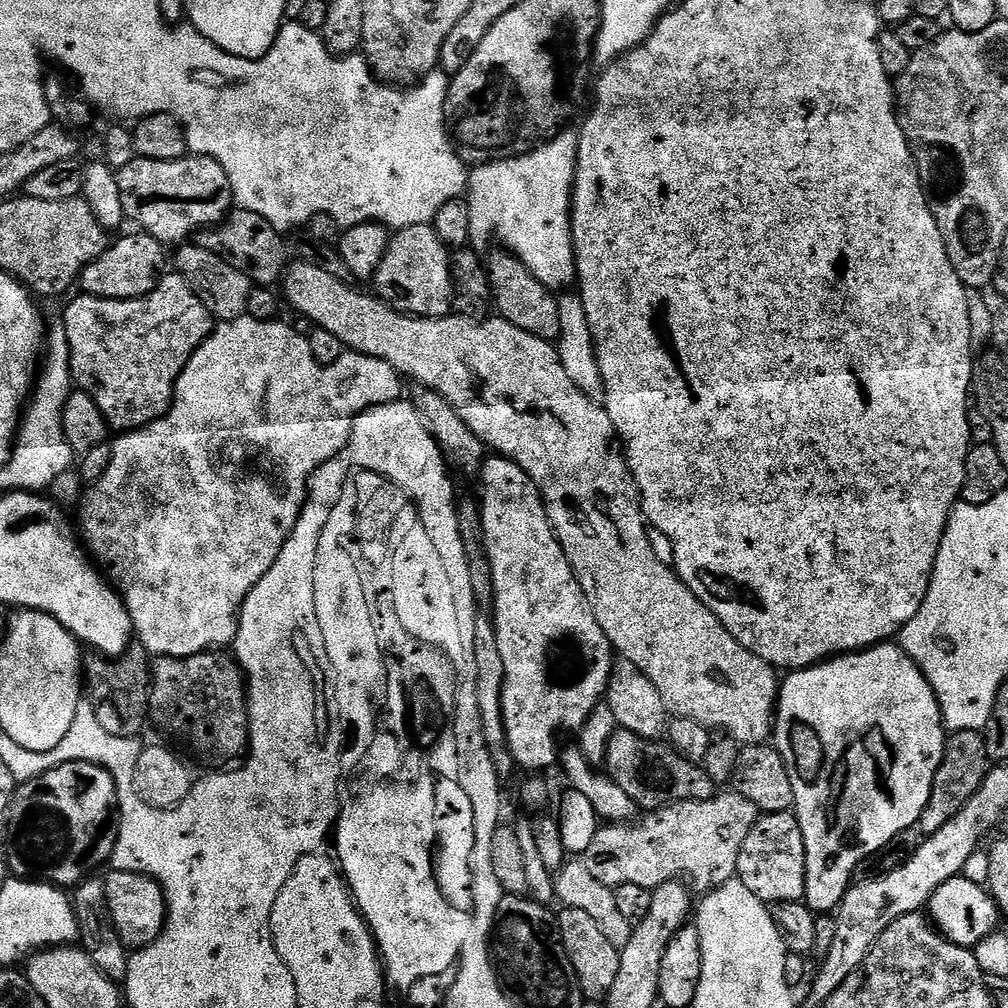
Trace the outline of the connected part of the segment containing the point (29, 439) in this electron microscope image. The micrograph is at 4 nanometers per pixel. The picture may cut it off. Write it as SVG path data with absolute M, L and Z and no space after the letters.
M56 322L53 328L51 325L47 329L46 359L43 361L42 371L35 381L34 395L23 413L20 427L16 433L12 457L8 459L8 467L3 473L9 489L43 493L45 490L51 489L55 480L63 472L73 467L74 453L72 447L66 442L64 433L64 411L66 402L72 396L73 391L70 346L63 323Z

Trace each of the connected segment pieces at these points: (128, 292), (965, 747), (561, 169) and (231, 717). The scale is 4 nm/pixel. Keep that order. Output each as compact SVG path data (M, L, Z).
M135 234L125 240L109 243L108 249L81 272L78 288L81 293L103 300L141 300L160 285L165 275L165 245L147 234Z
M983 731L951 733L944 741L944 757L938 766L934 786L930 790L930 802L918 825L921 837L930 837L938 830L942 830L942 826L950 823L974 798L974 794L988 777L989 771L990 757L985 733Z
M561 134L554 140L549 140L546 144L541 144L532 152L527 152L525 156L515 156L513 160L494 160L490 164L476 166L469 171L468 186L466 189L466 201L470 214L470 230L469 234L473 241L488 240L491 236L497 236L501 240L503 247L511 252L513 256L519 258L526 267L534 274L534 278L538 278L538 282L542 282L545 288L549 290L557 290L556 288L564 288L567 284L575 285L576 278L576 251L572 245L572 192L576 185L576 163L579 158L580 141L575 135Z
M219 651L199 652L193 656L158 656L150 664L150 695L148 710L150 720L168 736L181 740L208 760L217 760L228 766L231 760L239 761L249 751L248 739L248 689L240 665L231 655L219 656Z

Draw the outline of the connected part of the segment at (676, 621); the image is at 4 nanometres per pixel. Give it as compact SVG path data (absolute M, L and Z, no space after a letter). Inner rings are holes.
M307 262L299 263L296 265L293 263L282 277L282 285L284 284L282 296L287 307L289 304L298 315L305 316L312 323L312 326L326 330L334 338L338 338L338 342L342 342L345 349L361 352L370 358L382 358L382 362L390 362L390 366L394 366L394 370L399 372L401 377L413 376L411 379L415 383L432 388L438 394L442 394L442 398L446 398L446 402L450 402L450 406L454 406L458 418L462 418L462 422L466 422L466 426L470 426L472 433L484 443L485 449L505 456L508 460L513 460L515 464L522 466L522 470L528 472L528 476L536 483L536 489L539 490L540 496L544 499L544 507L548 510L548 520L552 523L552 529L556 532L558 542L562 546L566 558L572 563L578 582L598 618L598 626L602 626L602 630L612 644L613 649L623 659L629 660L642 674L646 674L646 678L650 678L650 682L654 682L654 686L658 686L658 694L662 694L662 702L668 707L669 713L681 720L698 722L703 728L709 730L721 728L719 730L721 733L735 739L740 746L763 745L767 741L764 739L767 736L769 739L774 732L776 701L780 695L781 685L777 669L741 646L728 633L726 626L722 626L720 619L684 585L675 571L667 563L664 565L660 561L660 556L656 553L651 538L648 537L650 525L644 518L644 506L640 502L640 491L636 485L636 480L628 468L625 453L618 447L616 427L610 422L607 410L597 403L593 397L586 395L582 390L578 390L578 386L574 386L574 382L570 382L570 377L566 374L566 370L560 361L557 345L542 340L524 330L518 330L518 326L514 326L510 321L503 318L489 318L483 322L469 322L463 318L455 318L456 320L452 320L453 318L423 320L420 316L404 316L401 312L395 312L395 310L388 307L383 300L375 295L369 294L367 296L366 293L351 288L353 286L351 283L334 278L334 274L326 274L326 270L318 270L318 266Z

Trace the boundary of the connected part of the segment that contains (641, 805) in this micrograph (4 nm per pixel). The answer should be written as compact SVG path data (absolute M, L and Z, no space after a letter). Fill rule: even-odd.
M621 727L610 738L606 772L615 784L630 794L640 810L655 810L683 800L710 800L718 792L701 765L686 762L686 758L679 756L667 743L647 740Z

